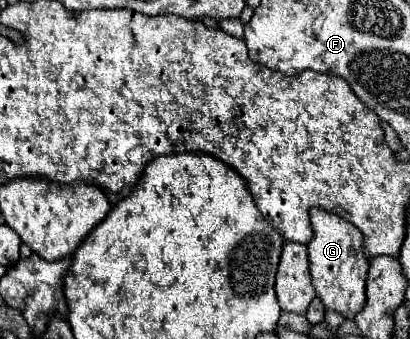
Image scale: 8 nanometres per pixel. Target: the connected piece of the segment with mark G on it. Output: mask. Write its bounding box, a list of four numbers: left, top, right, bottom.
[307,209,369,319]

